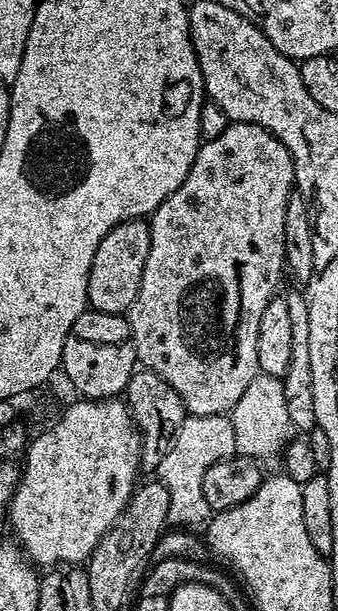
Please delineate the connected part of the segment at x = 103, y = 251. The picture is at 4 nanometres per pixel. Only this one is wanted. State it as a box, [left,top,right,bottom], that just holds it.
[87,219,150,315]

